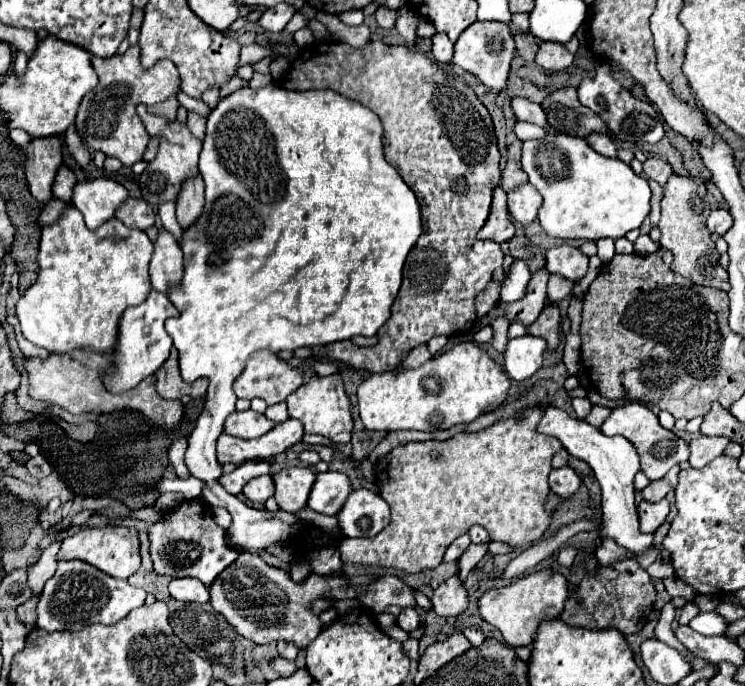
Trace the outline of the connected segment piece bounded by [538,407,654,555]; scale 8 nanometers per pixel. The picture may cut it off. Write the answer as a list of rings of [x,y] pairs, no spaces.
[[[556,407],[546,409],[542,421],[538,423],[538,431],[544,435],[556,437],[572,457],[578,457],[592,467],[594,477],[598,479],[598,483],[602,487],[600,537],[614,539],[616,545],[624,547],[626,551],[630,551],[634,555],[646,553],[650,547],[654,547],[654,543],[652,543],[654,535],[642,533],[638,527],[638,511],[636,511],[636,503],[634,503],[636,495],[634,495],[632,481],[634,481],[634,475],[638,473],[640,465],[638,465],[638,453],[636,453],[634,445],[630,441],[626,441],[624,437],[608,437],[600,429],[588,425],[586,421],[570,417],[568,413],[564,413],[562,409],[556,409]]]

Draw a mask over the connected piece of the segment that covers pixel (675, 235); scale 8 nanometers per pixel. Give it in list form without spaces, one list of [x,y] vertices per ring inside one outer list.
[[[670,175],[664,197],[662,197],[662,217],[658,223],[658,229],[662,231],[660,245],[674,253],[672,269],[680,273],[682,277],[694,281],[696,285],[708,285],[720,291],[728,289],[728,277],[726,271],[720,267],[718,251],[714,247],[714,241],[710,239],[710,231],[706,229],[706,219],[710,213],[708,203],[708,191],[702,181],[696,181],[694,177],[682,177],[682,175]]]

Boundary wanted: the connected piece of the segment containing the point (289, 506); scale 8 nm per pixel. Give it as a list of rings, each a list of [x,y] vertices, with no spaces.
[[[290,467],[276,473],[274,499],[278,501],[280,509],[288,513],[302,511],[308,505],[308,497],[310,497],[314,481],[316,481],[316,475],[308,467]]]

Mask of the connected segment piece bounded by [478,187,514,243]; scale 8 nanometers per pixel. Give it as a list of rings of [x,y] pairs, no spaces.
[[[496,187],[492,207],[490,207],[490,215],[484,223],[484,227],[478,231],[478,239],[490,239],[494,243],[504,243],[512,235],[514,235],[514,223],[508,219],[506,193],[500,187]]]

